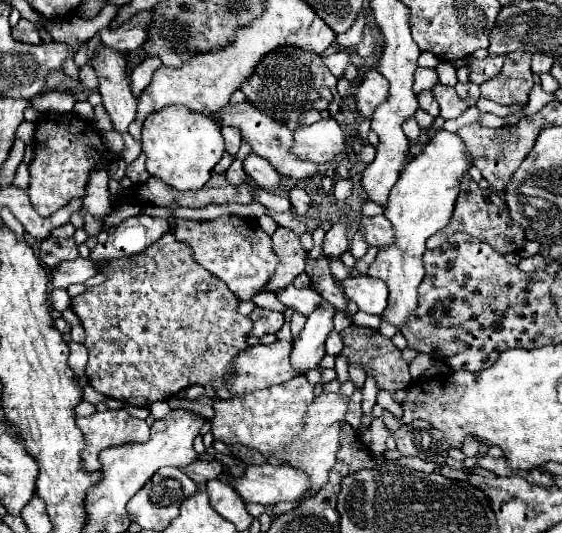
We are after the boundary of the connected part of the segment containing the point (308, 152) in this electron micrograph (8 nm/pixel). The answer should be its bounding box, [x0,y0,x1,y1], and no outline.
[294,117,346,165]

